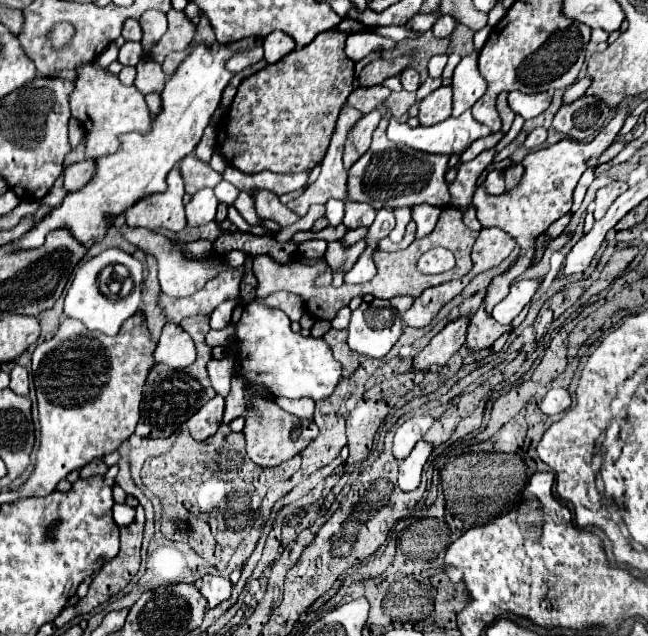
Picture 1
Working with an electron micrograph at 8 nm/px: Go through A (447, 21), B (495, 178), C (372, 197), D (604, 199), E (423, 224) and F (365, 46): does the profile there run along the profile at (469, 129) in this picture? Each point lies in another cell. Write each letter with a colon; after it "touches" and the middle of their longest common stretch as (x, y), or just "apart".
A: apart
B: apart
C: touches (406, 145)
D: apart
E: apart
F: apart

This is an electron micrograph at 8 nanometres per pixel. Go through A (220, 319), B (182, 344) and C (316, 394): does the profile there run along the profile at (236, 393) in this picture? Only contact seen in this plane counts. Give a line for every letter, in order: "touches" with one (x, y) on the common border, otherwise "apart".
A: apart
B: apart
C: touches (244, 385)

